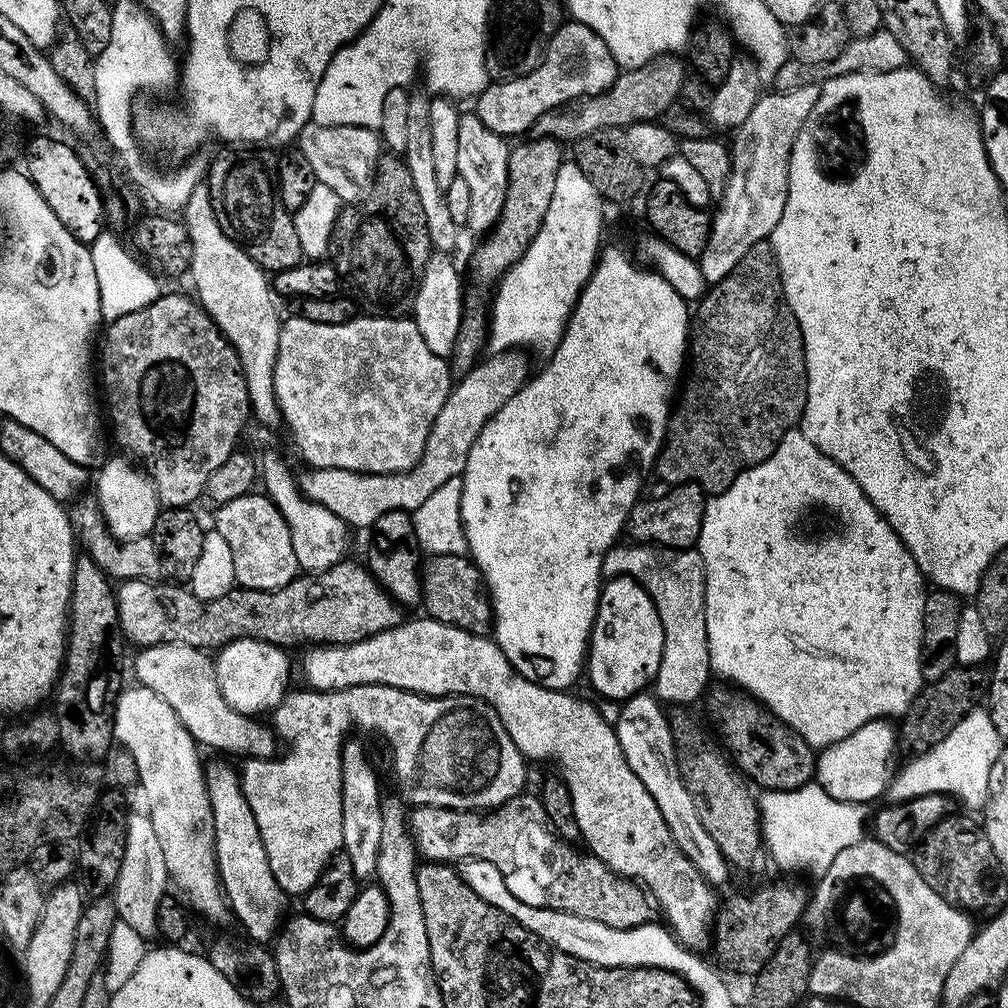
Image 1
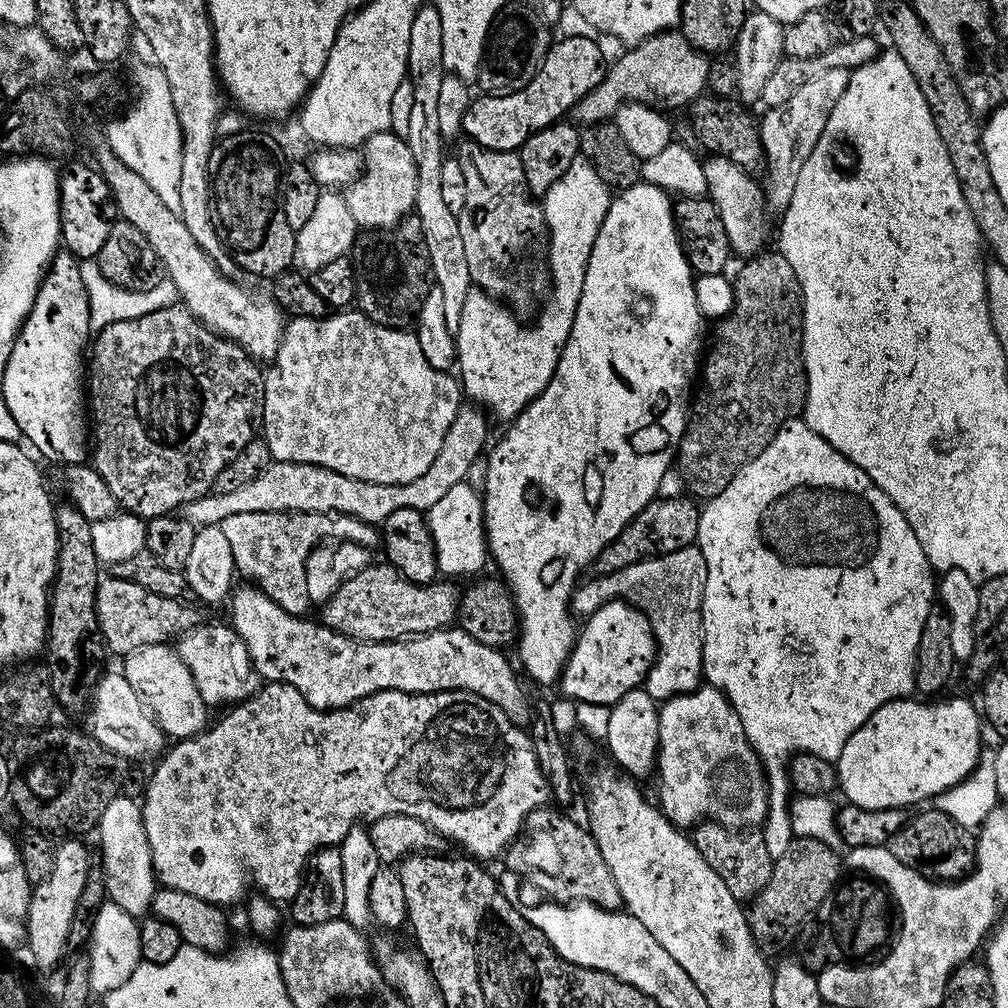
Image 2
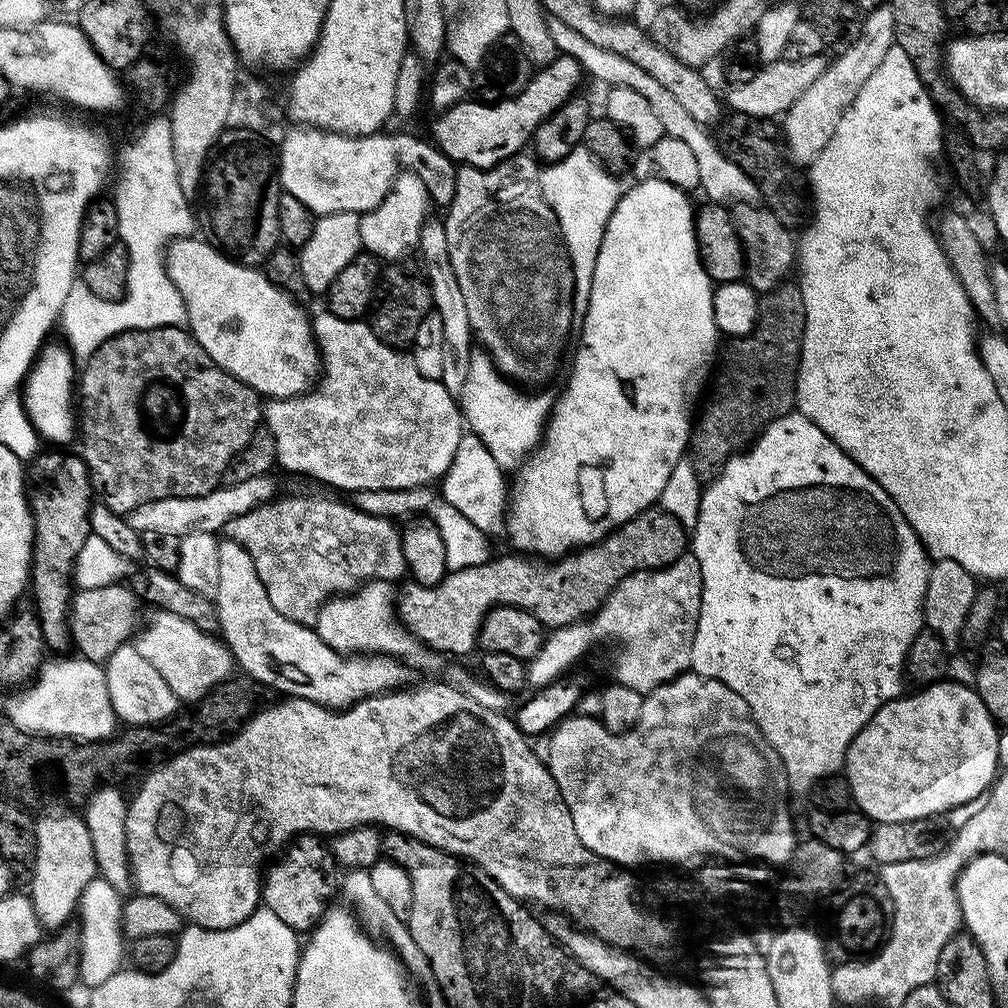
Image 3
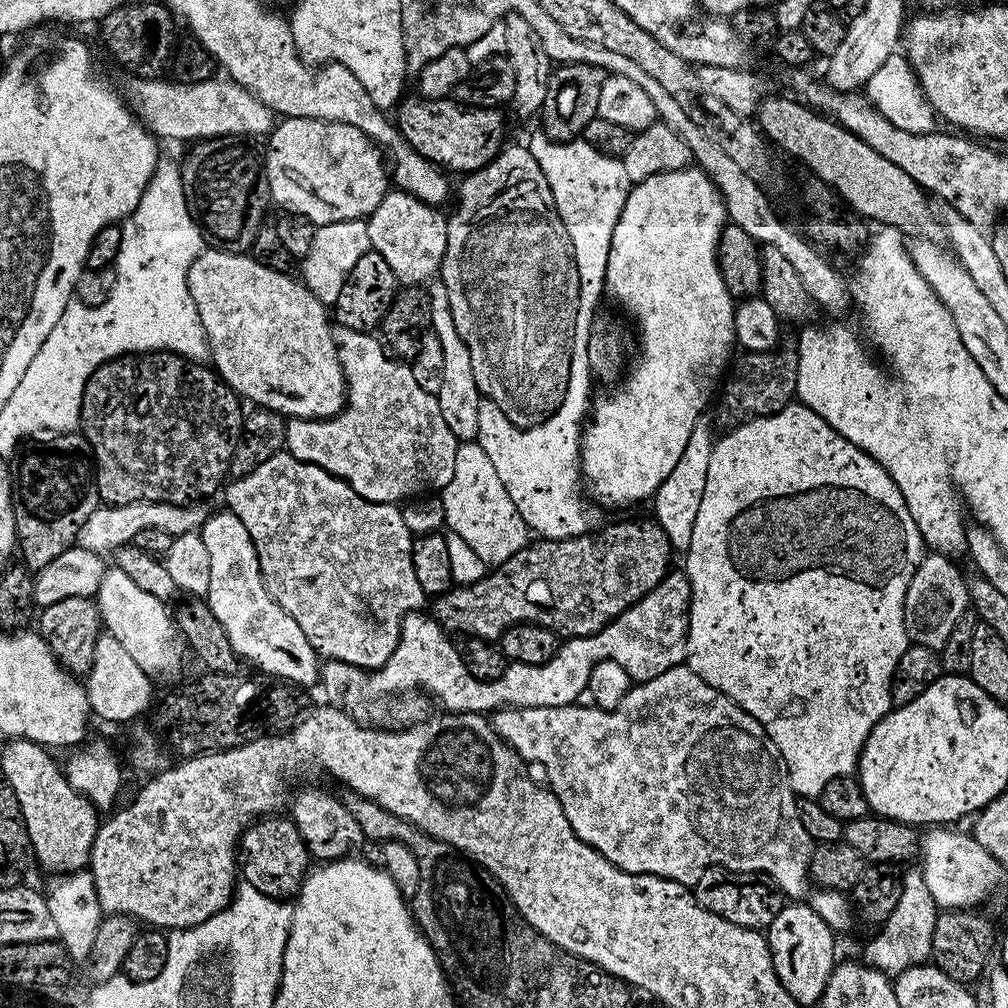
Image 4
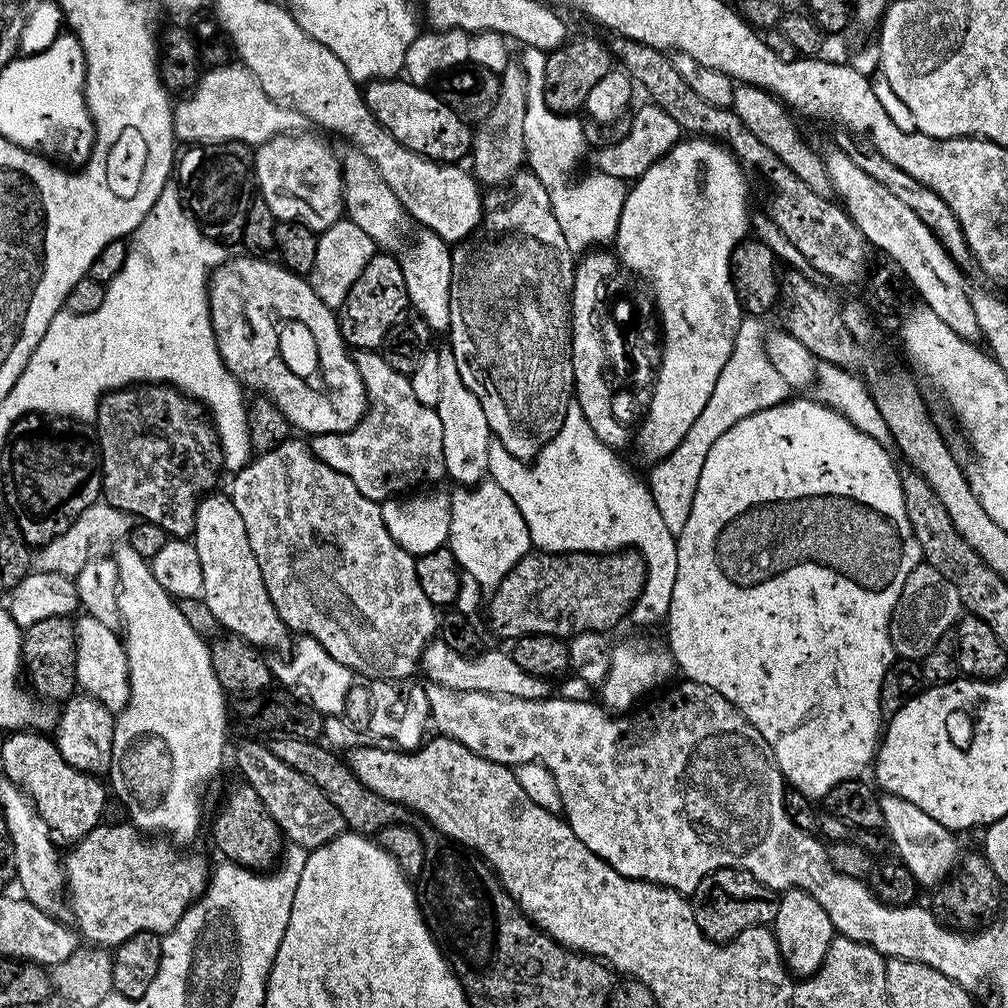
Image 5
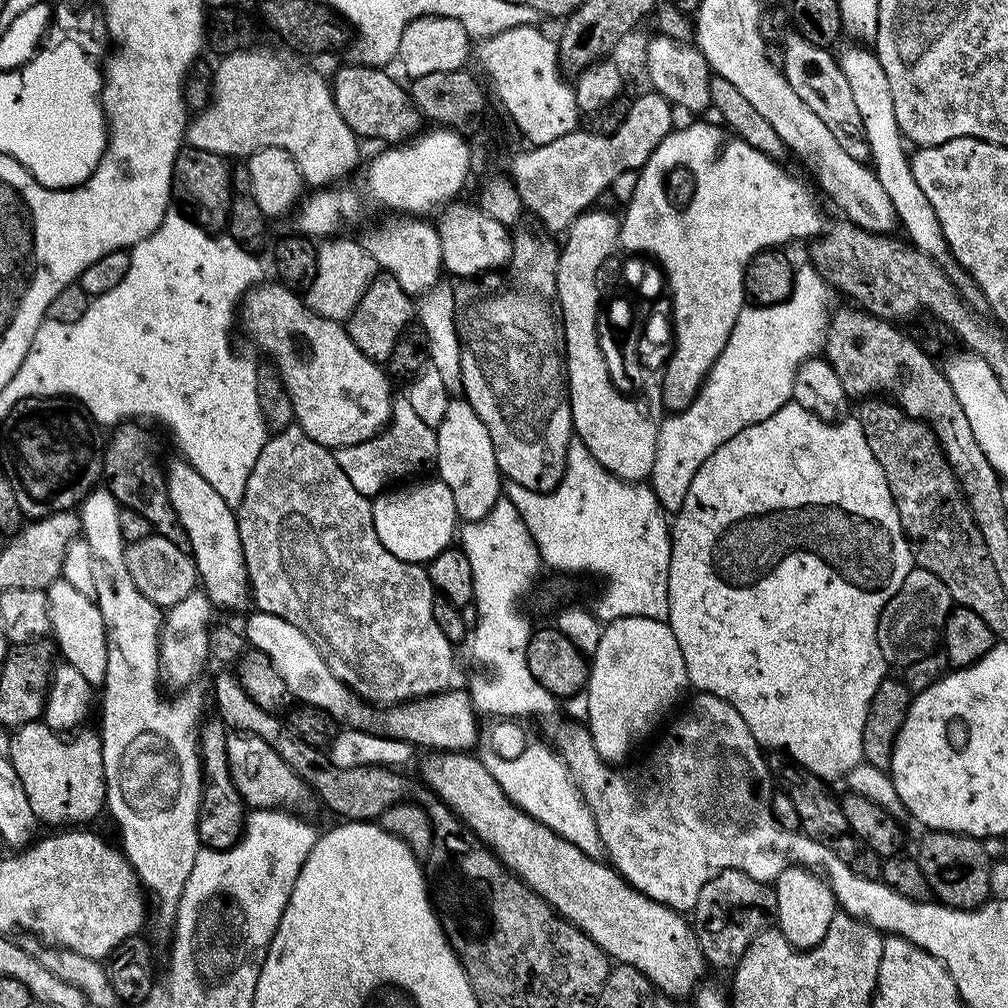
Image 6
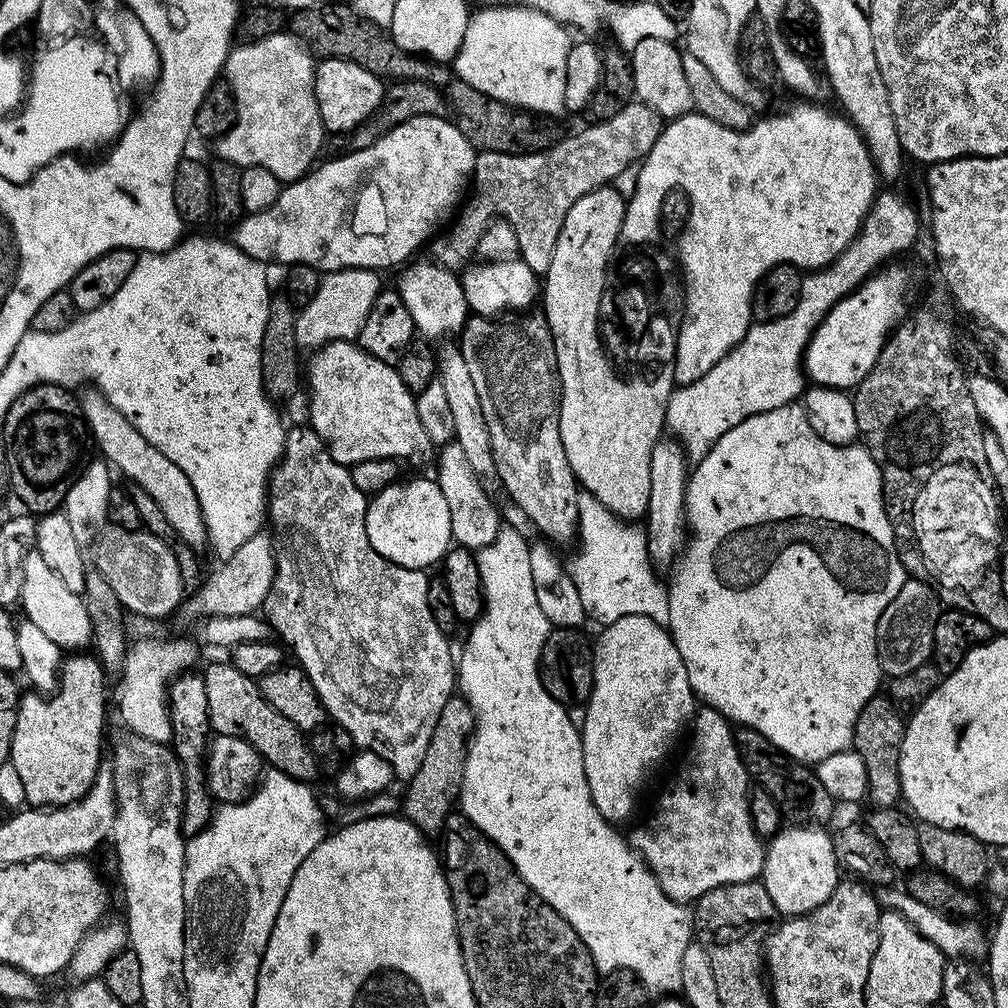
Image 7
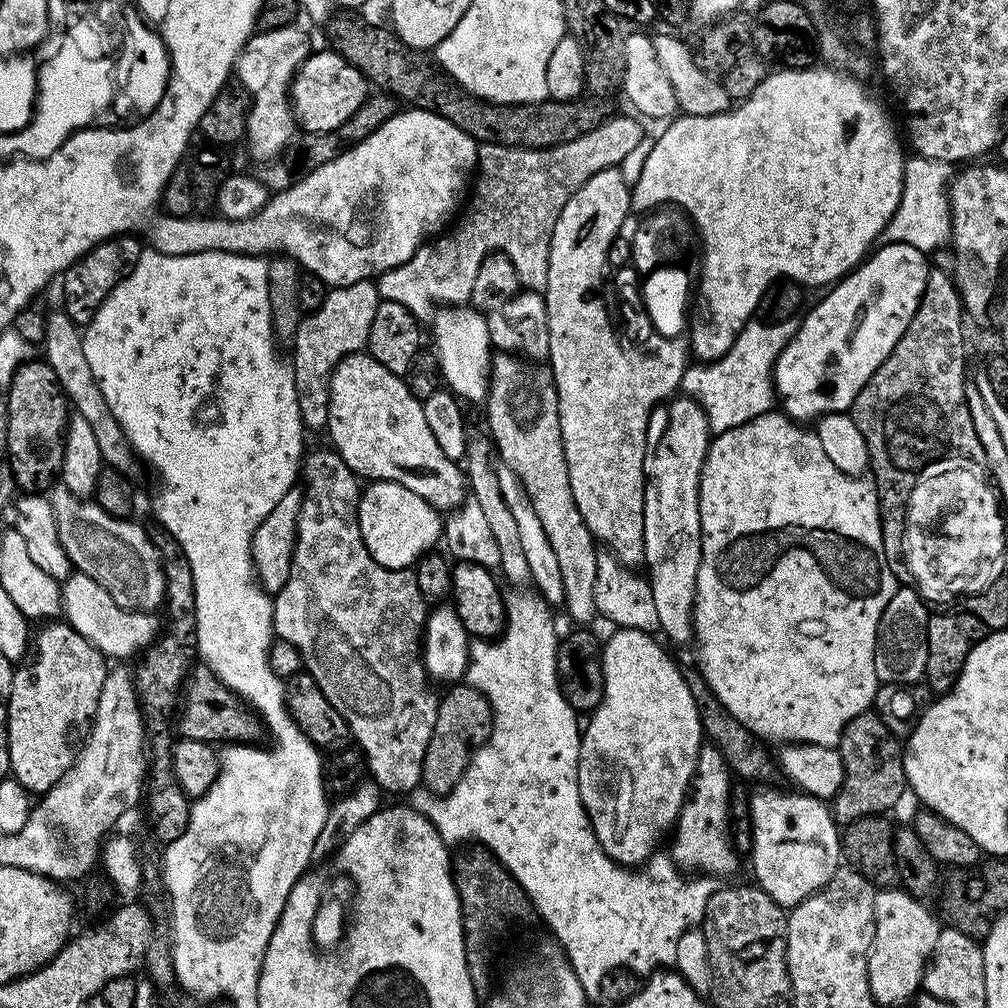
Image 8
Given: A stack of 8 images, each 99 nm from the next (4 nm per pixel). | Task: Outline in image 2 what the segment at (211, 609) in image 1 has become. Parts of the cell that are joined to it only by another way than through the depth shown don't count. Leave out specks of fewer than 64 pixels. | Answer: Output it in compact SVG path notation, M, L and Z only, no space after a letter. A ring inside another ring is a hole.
M380 562L356 571L338 586L336 593L322 605L322 623L338 634L348 636L366 644L381 644L387 640L406 640L410 636L421 636L427 632L436 632L447 628L456 620L456 607L460 604L460 592L452 582L433 582L415 584L410 582L392 564ZM105 575L96 588L96 617L104 636L105 649L111 655L113 652L117 658L123 658L139 648L168 644L185 636L201 623L202 617L198 609L184 602L180 598L150 594L150 590L146 590L146 586L138 586L138 582Z

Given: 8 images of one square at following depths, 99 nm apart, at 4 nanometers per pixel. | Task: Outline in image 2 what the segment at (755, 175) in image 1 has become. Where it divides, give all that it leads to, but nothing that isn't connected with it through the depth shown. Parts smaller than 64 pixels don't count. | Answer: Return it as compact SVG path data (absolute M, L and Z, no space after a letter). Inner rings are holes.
M830 69L821 77L806 82L804 86L798 86L798 90L786 101L783 107L769 107L764 112L765 116L759 117L761 150L763 159L766 161L766 168L768 164L768 177L762 180L763 203L768 208L772 207L776 214L784 213L790 206L790 198L794 198L794 185L798 183L798 174L802 170L806 158L810 158L810 154L826 126L826 118L830 118L830 110L834 106L834 102L838 102L838 98L842 98L848 85L849 75L850 72L846 69Z

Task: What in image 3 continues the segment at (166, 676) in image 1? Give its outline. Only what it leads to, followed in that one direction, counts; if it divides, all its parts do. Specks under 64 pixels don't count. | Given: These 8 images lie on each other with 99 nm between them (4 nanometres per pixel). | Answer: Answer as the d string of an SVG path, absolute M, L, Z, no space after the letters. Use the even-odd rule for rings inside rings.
M135 643L123 644L103 665L110 702L117 717L128 726L156 726L173 717L178 711L178 701L174 690L166 686L166 678L138 654Z

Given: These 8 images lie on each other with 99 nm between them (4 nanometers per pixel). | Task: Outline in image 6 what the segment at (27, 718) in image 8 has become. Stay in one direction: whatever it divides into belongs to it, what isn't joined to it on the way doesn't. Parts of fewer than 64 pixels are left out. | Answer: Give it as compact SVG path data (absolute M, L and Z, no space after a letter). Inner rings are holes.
M43 722L24 724L11 733L8 759L12 761L14 770L22 782L22 790L26 790L26 798L30 798L30 810L34 810L37 821L44 824L60 824L56 826L84 826L106 808L108 795L104 781L102 766L102 746L99 731L77 731L69 740L63 740L57 729L49 728Z

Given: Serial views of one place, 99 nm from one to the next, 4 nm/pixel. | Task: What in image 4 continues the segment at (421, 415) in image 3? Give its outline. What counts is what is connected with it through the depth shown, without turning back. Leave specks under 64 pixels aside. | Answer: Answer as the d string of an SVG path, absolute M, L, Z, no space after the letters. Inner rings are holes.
M336 326L333 327L332 337L336 343L338 362L344 371L344 409L336 416L329 416L327 420L289 419L284 426L284 446L287 452L302 462L322 466L322 470L346 481L359 496L370 502L408 502L421 494L432 494L444 489L450 478L454 478L454 458L458 441L450 426L446 426L446 418L442 418L437 393L422 390L411 367L407 363L388 358L372 332L359 332Z

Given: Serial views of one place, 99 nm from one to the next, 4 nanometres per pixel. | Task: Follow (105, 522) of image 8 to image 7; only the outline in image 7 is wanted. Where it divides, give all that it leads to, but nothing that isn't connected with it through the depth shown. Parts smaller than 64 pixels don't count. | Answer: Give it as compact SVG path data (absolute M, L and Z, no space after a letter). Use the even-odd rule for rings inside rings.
M108 526L97 535L90 560L116 596L121 609L129 608L136 616L149 616L156 620L168 616L186 596L178 562L163 540L148 530L131 532Z

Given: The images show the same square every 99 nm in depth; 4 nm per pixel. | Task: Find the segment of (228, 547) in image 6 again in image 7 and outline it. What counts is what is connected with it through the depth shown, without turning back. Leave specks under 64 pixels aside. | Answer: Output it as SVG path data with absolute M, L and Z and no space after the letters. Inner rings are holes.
M88 386L84 390L85 392L79 393L78 396L80 409L88 424L95 447L96 444L100 447L99 455L107 460L117 473L120 471L126 479L133 480L139 491L150 494L150 498L154 498L154 502L158 502L158 510L162 510L162 514L166 514L166 522L170 522L170 526L174 526L176 536L182 538L182 542L186 542L191 548L203 549L202 546L205 547L208 539L208 531L204 528L204 515L200 509L198 494L188 475L173 460L166 458L166 454L162 454L162 450L158 450L158 446L151 444L147 436L143 436L100 393L99 388Z

